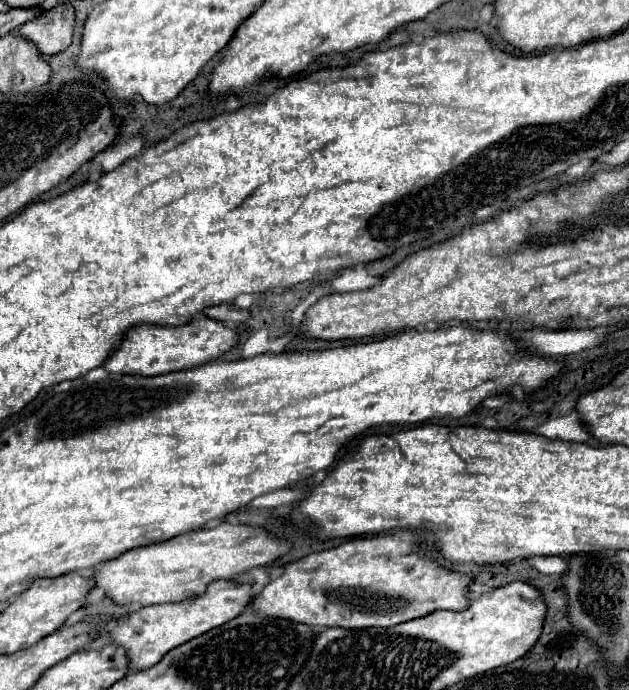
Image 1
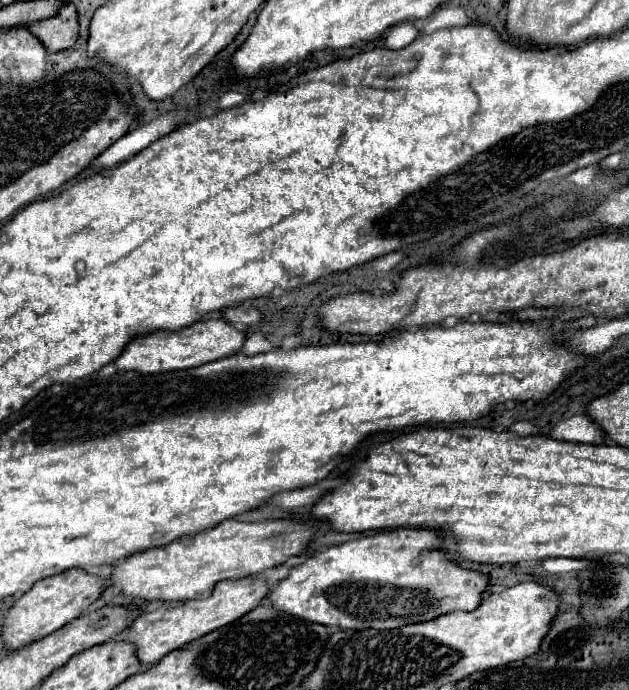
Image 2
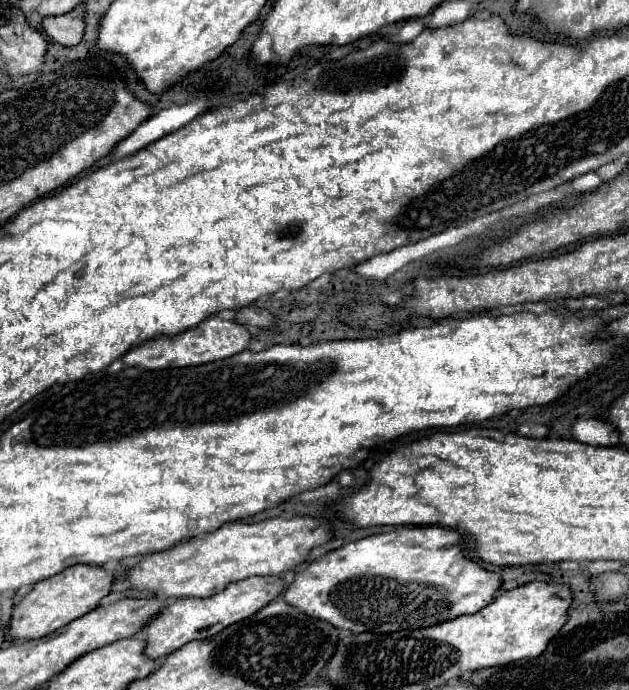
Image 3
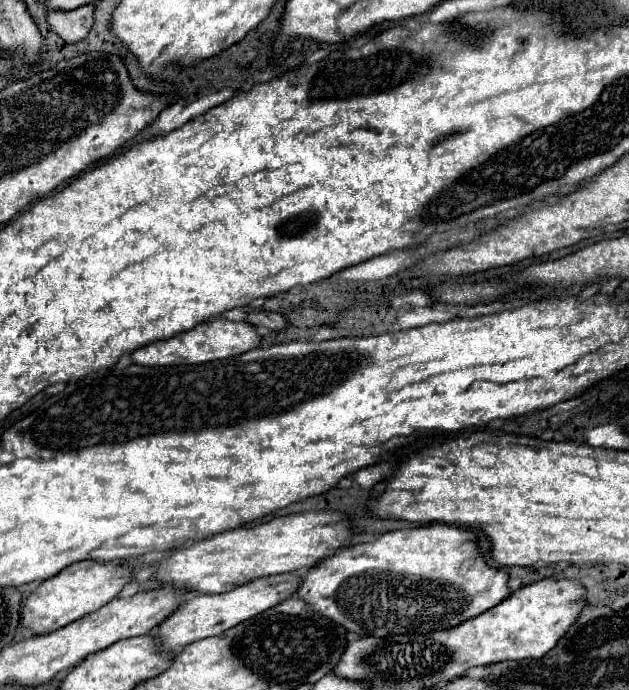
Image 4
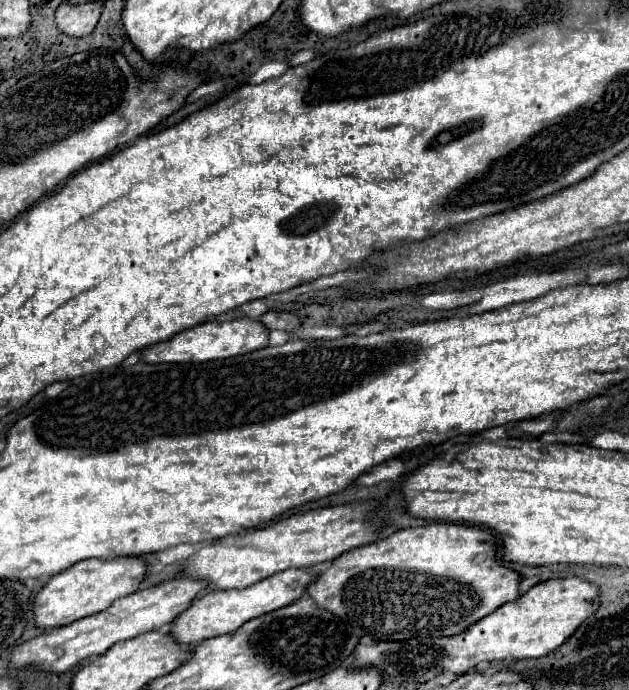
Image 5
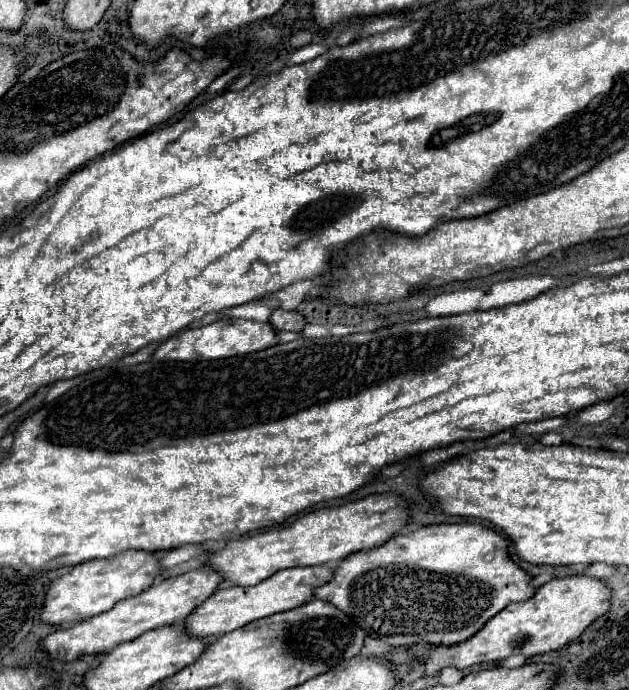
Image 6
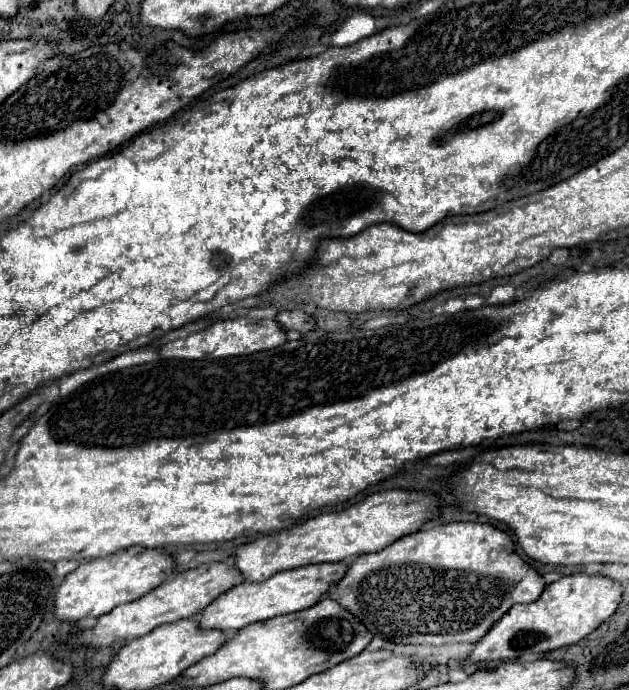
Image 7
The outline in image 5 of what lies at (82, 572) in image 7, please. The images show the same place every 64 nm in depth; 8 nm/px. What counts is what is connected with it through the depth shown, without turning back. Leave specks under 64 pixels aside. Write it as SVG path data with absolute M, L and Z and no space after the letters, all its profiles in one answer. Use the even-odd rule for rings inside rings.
M116 558L116 560L82 560L68 570L50 578L50 582L34 598L34 622L42 630L68 626L74 620L92 616L108 608L116 598L132 594L144 580L146 564L138 558Z

